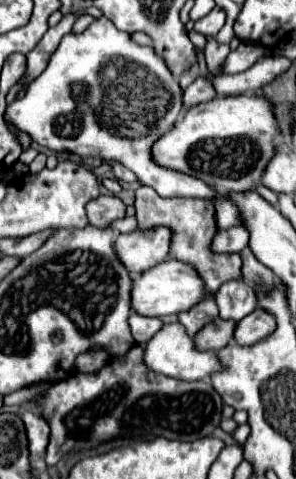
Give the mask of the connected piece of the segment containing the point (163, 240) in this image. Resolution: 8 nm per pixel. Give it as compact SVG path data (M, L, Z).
M137 229L133 233L121 233L115 239L115 251L129 273L143 273L153 265L159 265L169 257L169 241L173 233L169 229Z

